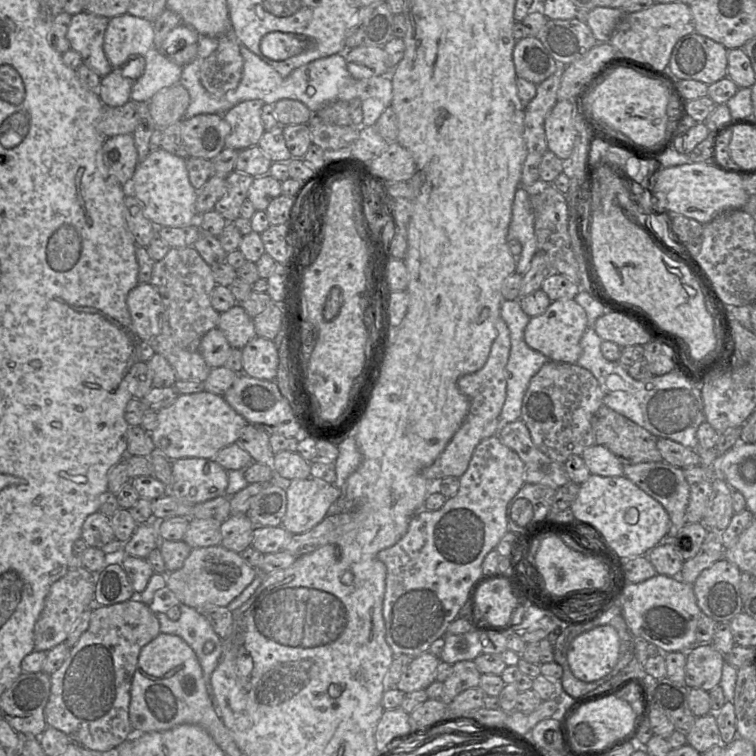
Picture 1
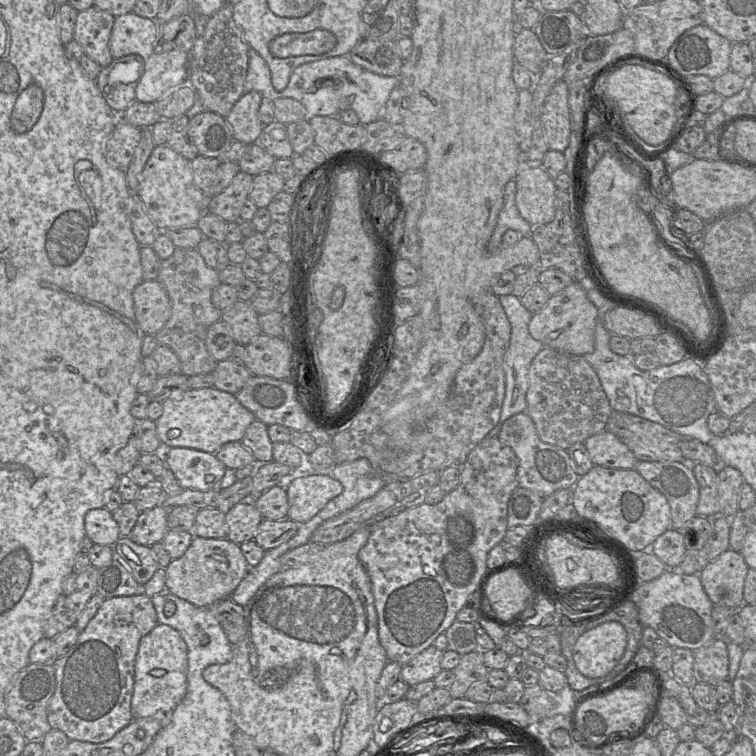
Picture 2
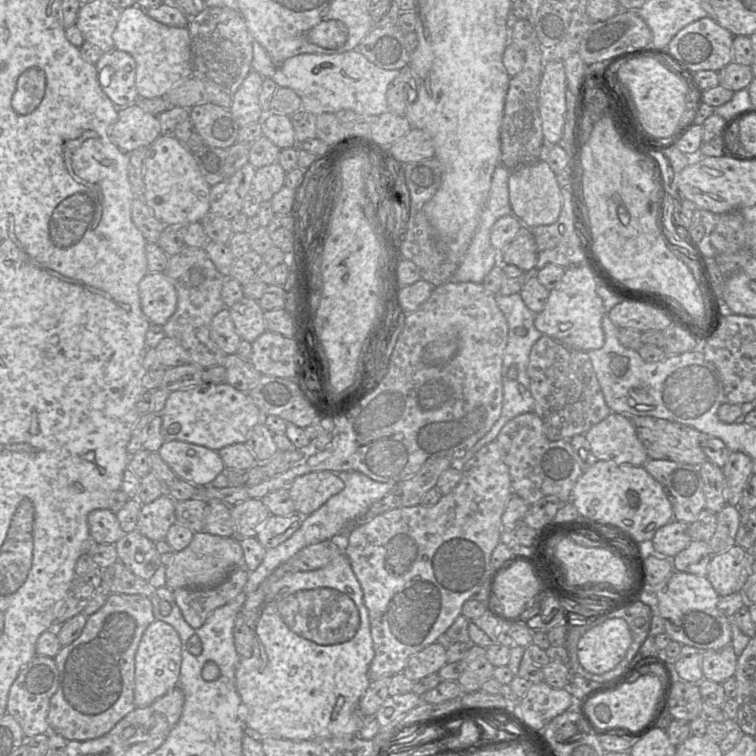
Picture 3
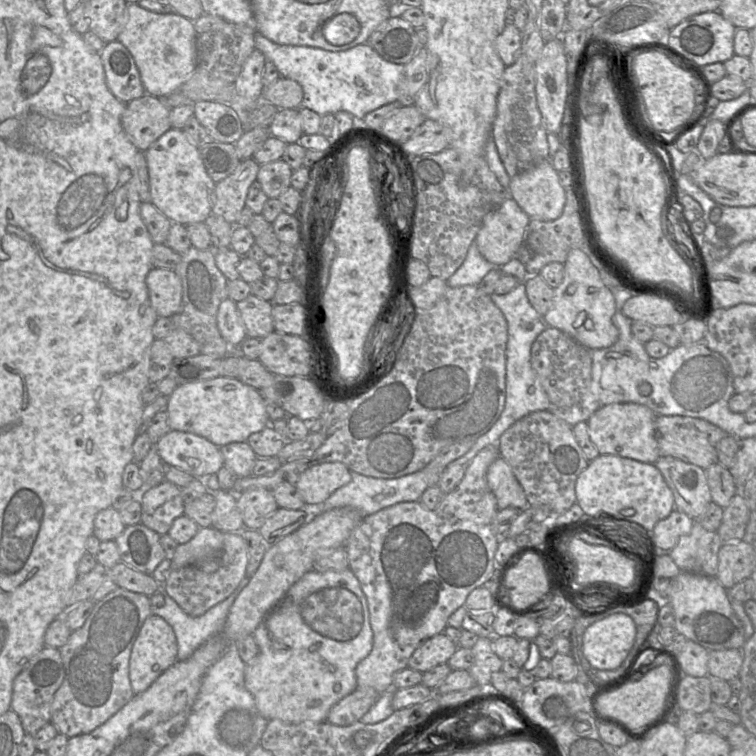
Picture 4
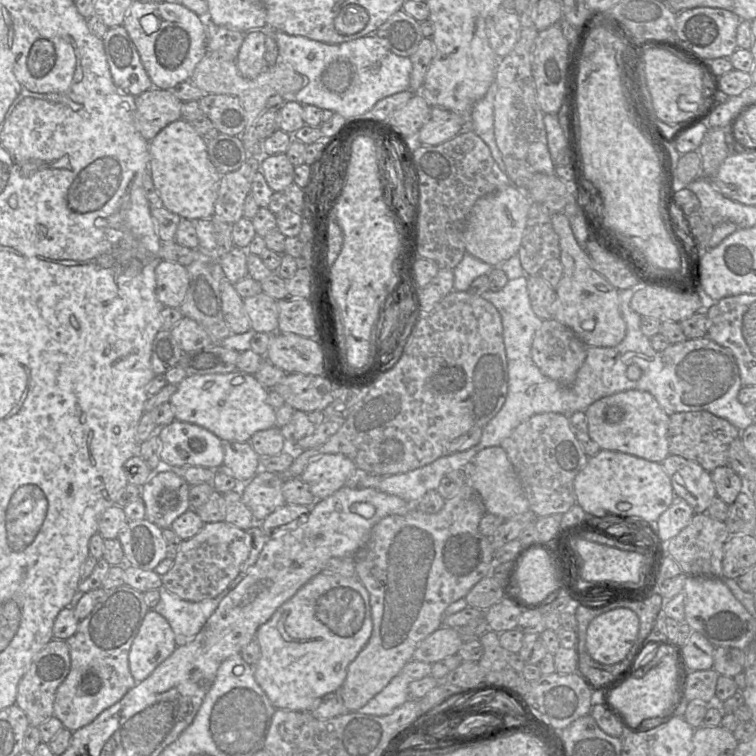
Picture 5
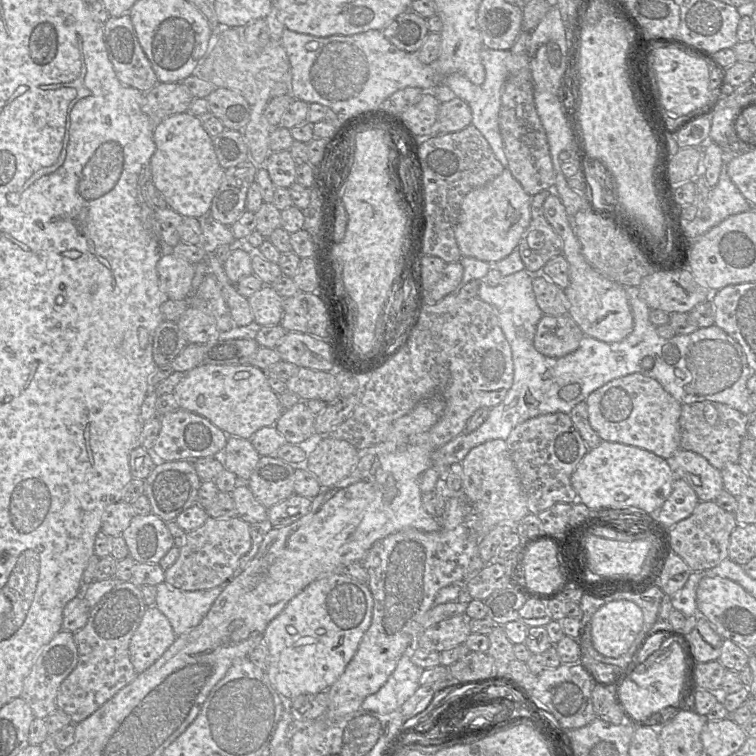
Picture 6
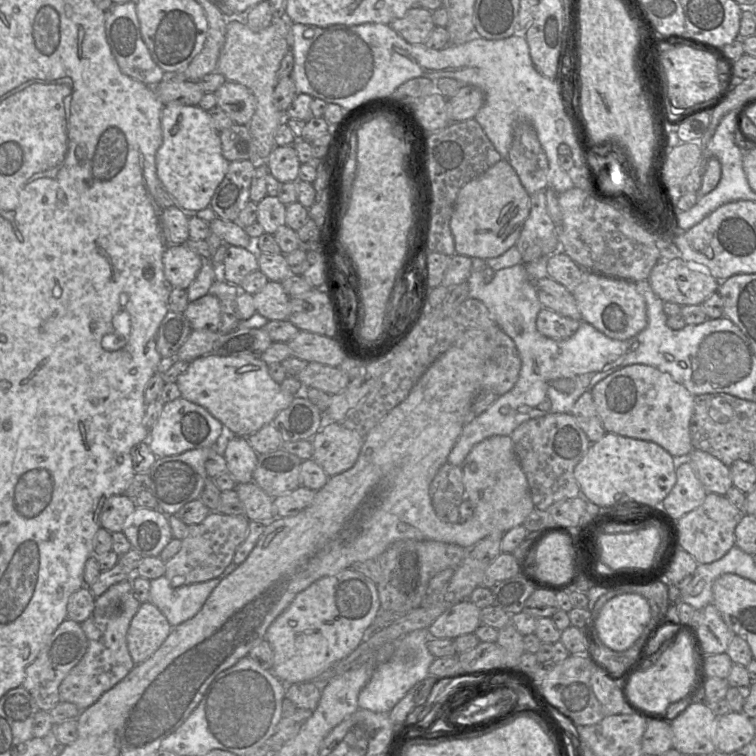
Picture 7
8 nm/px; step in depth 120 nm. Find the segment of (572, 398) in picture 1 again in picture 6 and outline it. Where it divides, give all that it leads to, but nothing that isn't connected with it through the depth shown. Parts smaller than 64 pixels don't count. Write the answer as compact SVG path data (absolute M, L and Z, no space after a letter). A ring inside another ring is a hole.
M543 314L536 327L534 347L547 357L561 358L574 352L583 337L583 332L570 315Z

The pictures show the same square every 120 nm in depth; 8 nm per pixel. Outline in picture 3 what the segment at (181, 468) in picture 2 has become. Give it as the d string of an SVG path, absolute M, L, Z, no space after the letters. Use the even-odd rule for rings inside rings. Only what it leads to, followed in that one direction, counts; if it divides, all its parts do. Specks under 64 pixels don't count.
M165 441L158 453L180 479L207 487L225 468L217 451L197 444Z

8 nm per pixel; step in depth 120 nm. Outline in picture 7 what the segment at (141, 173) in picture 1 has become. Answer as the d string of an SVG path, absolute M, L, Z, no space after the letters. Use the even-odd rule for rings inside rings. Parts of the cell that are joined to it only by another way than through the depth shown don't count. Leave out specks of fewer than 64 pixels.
M164 105L161 128L162 144L156 153L156 170L161 185L174 197L175 205L186 213L194 214L207 208L230 163L222 154L220 132L215 129L208 112L199 105Z

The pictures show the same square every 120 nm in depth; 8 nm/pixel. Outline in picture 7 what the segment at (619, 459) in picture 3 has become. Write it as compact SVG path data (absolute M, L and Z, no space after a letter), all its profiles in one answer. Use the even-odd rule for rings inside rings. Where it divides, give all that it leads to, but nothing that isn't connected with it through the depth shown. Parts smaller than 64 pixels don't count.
M633 364L610 374L591 392L607 433L655 442L677 461L687 459L692 452L690 419L695 396L674 381L669 373L644 364Z

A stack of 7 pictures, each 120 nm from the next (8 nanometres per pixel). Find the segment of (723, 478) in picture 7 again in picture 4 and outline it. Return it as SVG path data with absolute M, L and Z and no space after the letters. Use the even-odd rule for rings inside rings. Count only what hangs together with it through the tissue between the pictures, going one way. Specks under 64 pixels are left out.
M660 456L655 466L674 495L675 509L699 518L712 501L705 470L671 456Z

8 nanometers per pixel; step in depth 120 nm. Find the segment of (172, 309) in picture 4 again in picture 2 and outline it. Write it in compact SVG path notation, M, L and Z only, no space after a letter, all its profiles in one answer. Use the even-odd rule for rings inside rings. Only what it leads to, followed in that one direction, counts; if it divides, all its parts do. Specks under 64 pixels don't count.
M143 280L133 291L135 317L144 335L155 335L171 315L167 291L157 280Z

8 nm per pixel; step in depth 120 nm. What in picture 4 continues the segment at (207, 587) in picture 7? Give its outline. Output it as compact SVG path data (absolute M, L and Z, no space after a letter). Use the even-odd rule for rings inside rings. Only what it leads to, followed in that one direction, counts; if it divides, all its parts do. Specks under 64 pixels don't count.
M244 577L230 596L199 617L187 615L167 593L162 593L164 606L151 609L154 615L163 618L172 627L177 641L178 661L188 659L198 647L222 632L233 602L249 579Z

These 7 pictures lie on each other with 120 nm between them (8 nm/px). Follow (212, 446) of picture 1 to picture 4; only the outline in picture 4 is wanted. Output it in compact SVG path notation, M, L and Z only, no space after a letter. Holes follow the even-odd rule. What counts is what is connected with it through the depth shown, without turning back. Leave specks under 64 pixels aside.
M218 376L178 385L168 397L165 410L171 430L199 435L218 447L246 442L250 435L270 424L261 392L236 377Z

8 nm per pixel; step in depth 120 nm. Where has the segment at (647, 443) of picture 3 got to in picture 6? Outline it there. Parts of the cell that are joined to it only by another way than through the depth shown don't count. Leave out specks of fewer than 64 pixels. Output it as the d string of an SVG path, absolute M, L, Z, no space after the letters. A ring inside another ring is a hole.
M706 400L682 404L679 426L681 449L701 455L718 470L738 463L740 445L747 436L747 415L726 404Z

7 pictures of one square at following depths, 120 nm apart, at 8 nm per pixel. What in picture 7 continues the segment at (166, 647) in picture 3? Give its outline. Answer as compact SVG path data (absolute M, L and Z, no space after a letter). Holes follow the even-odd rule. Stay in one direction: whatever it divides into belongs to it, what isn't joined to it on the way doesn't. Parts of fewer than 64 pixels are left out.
M140 603L130 622L127 645L135 664L148 659L168 637L172 626L163 613L152 603Z

